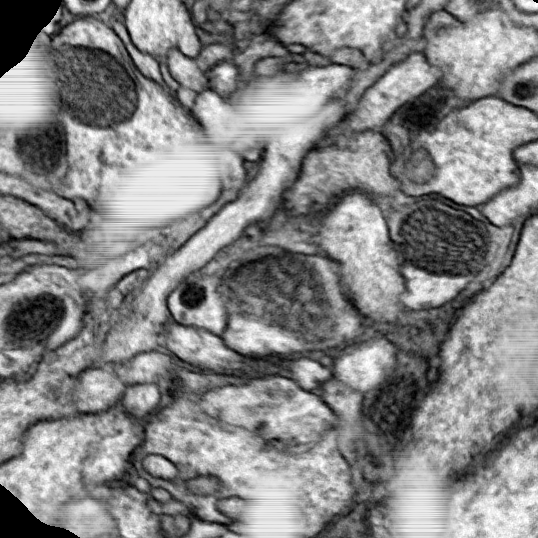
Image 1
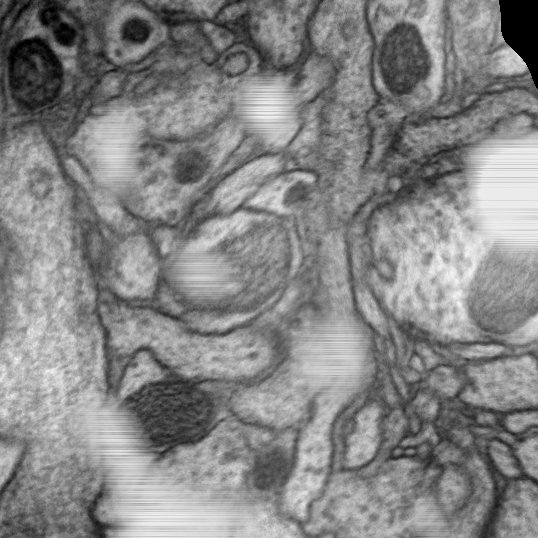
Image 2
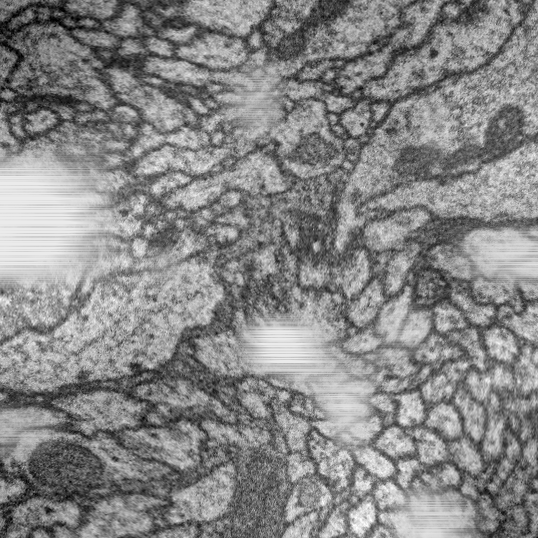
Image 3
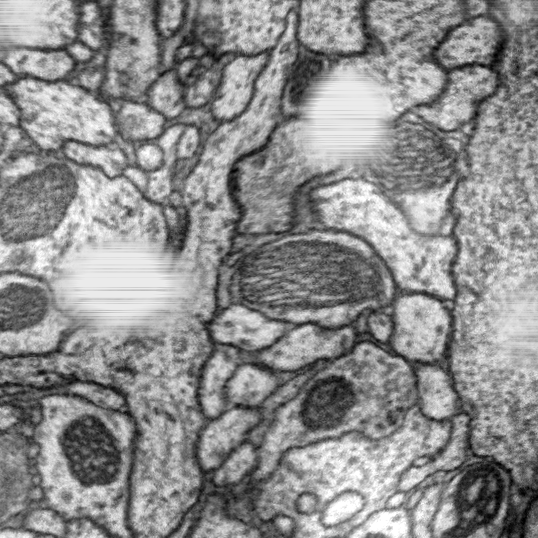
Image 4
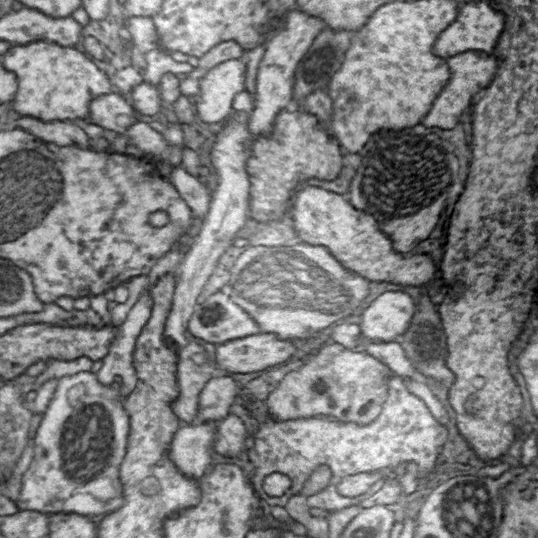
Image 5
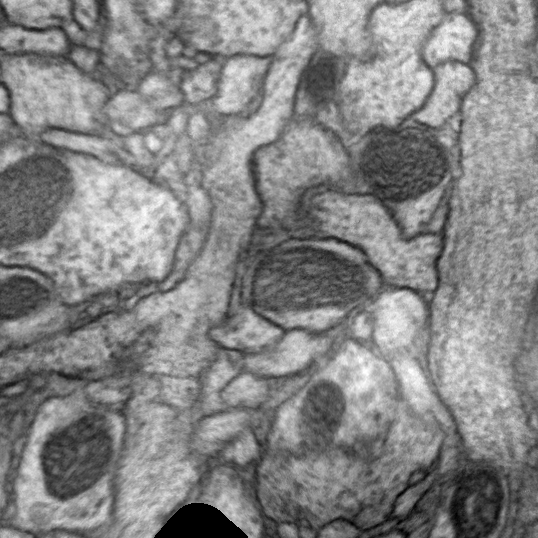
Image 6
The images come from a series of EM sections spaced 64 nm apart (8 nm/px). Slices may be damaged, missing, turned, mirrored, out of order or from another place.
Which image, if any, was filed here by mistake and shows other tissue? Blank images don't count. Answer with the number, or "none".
3

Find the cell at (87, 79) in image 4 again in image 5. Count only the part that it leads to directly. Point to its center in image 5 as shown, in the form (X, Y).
(94, 48)

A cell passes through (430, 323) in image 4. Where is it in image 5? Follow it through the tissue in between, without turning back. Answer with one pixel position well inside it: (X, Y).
(385, 320)

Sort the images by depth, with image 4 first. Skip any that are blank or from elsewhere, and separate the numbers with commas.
4, 6, 2, 5, 1

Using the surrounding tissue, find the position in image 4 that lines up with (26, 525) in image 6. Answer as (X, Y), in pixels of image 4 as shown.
(53, 506)

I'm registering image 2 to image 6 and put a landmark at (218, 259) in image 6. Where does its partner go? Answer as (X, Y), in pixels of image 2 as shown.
(329, 247)

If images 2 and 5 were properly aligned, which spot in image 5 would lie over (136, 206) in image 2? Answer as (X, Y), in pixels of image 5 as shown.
(376, 368)

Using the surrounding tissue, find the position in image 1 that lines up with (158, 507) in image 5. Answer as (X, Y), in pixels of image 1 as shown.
(45, 411)

